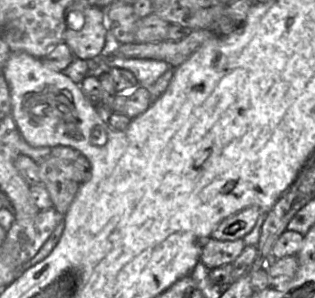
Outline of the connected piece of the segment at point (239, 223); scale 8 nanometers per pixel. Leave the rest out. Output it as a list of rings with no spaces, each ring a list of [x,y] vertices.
[[[247,207],[225,218],[211,233],[211,238],[234,241],[242,239],[255,226],[261,210],[257,207]]]

